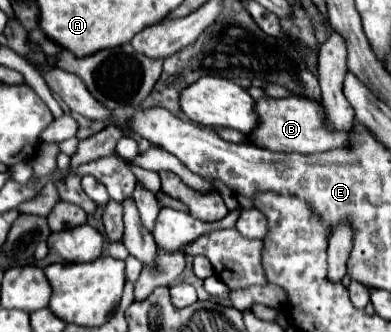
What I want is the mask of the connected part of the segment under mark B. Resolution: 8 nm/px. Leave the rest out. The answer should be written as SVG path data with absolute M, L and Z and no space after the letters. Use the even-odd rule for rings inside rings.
M262 98L256 102L256 114L260 116L260 122L256 124L256 130L248 134L248 142L252 146L264 146L268 150L276 152L298 152L298 154L314 154L314 152L326 152L332 148L340 148L348 144L350 132L336 132L326 126L324 112L320 104L310 102L306 98Z

